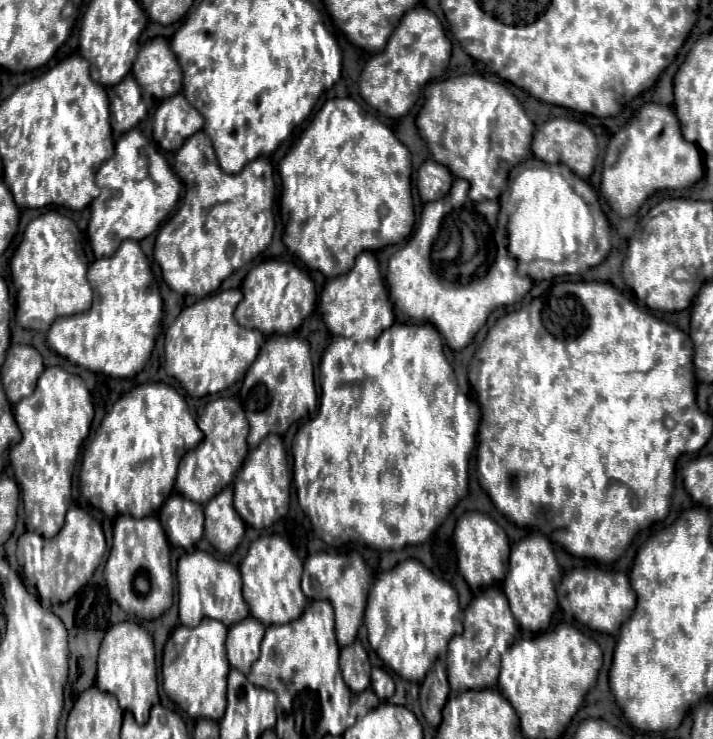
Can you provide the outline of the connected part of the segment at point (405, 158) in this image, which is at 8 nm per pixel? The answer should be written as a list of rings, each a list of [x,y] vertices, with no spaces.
[[[331,99],[331,101],[327,101],[323,105],[323,109],[313,117],[313,121],[309,123],[309,127],[303,131],[303,135],[295,143],[295,147],[281,159],[281,163],[279,163],[279,175],[281,175],[281,185],[283,185],[281,211],[287,215],[283,243],[307,267],[321,271],[325,277],[345,275],[347,271],[351,271],[351,267],[355,263],[355,257],[361,251],[377,251],[377,249],[383,249],[387,245],[395,245],[395,243],[403,241],[411,233],[411,229],[413,229],[415,213],[413,213],[413,199],[411,199],[411,155],[409,155],[407,147],[395,137],[395,133],[389,127],[385,127],[377,117],[365,113],[353,99]]]

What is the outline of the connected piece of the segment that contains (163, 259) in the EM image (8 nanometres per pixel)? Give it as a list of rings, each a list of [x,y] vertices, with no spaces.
[[[203,131],[191,135],[185,145],[175,155],[173,165],[177,177],[185,185],[183,203],[179,205],[177,213],[163,225],[155,241],[155,261],[163,271],[165,283],[181,293],[181,295],[195,295],[207,297],[219,289],[219,285],[239,267],[255,259],[265,247],[271,243],[273,237],[273,195],[275,195],[275,181],[273,181],[273,167],[267,159],[255,159],[245,165],[241,173],[227,175],[221,171],[215,151],[211,147],[209,137]]]

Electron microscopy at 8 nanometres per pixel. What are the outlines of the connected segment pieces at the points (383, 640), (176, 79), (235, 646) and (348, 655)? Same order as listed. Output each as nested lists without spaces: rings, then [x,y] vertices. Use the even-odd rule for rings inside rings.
[[[407,559],[377,575],[367,599],[365,625],[369,631],[369,643],[385,665],[403,679],[421,683],[437,655],[447,649],[449,639],[461,631],[457,591],[421,561]]]
[[[155,37],[139,50],[131,73],[155,99],[163,100],[181,93],[183,73],[165,37]]]
[[[251,617],[229,627],[225,645],[227,645],[229,665],[233,669],[243,671],[245,675],[249,673],[255,659],[259,659],[259,643],[263,639],[263,631],[265,631],[265,625]]]
[[[355,639],[355,643],[341,649],[339,665],[341,665],[341,673],[343,673],[345,683],[351,687],[353,693],[361,693],[369,687],[371,665],[369,665],[367,653],[365,653],[359,639]]]

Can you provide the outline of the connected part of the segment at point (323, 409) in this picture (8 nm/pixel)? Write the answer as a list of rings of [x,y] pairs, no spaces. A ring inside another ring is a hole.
[[[387,305],[387,307],[383,307],[383,309],[381,309],[381,321],[379,321],[379,325],[381,325],[381,329],[379,329],[379,331],[381,331],[381,337],[379,337],[379,339],[367,339],[367,341],[353,341],[353,339],[347,339],[347,337],[341,337],[341,335],[333,335],[333,333],[331,333],[331,331],[329,331],[329,332],[330,332],[330,335],[331,335],[331,341],[330,341],[330,344],[329,344],[329,346],[328,346],[328,347],[327,347],[327,349],[326,349],[326,351],[325,351],[325,355],[323,355],[323,359],[321,359],[321,399],[319,399],[319,413],[317,413],[317,415],[316,415],[316,416],[315,416],[315,417],[313,417],[313,418],[311,418],[311,420],[309,420],[309,421],[307,421],[307,422],[306,422],[306,423],[304,423],[304,424],[303,424],[303,427],[301,427],[301,429],[299,429],[299,431],[297,431],[297,435],[295,435],[295,439],[293,439],[293,483],[295,483],[295,487],[297,487],[297,495],[299,495],[299,505],[301,505],[301,509],[303,509],[303,511],[305,511],[305,515],[307,515],[307,517],[309,517],[309,519],[311,519],[311,523],[313,523],[313,527],[315,527],[315,533],[317,533],[317,535],[319,535],[319,537],[321,537],[321,539],[323,539],[323,541],[325,541],[325,543],[329,543],[329,545],[343,545],[343,543],[345,543],[345,541],[361,541],[361,543],[365,543],[365,545],[369,545],[369,547],[373,547],[373,549],[403,549],[403,547],[405,547],[405,545],[419,545],[419,543],[425,543],[425,541],[427,541],[427,539],[429,539],[429,537],[431,537],[431,535],[433,535],[433,531],[435,531],[435,529],[437,529],[437,527],[439,527],[439,525],[441,525],[441,523],[443,523],[443,521],[445,521],[445,517],[447,517],[447,515],[449,515],[449,513],[451,513],[451,509],[453,509],[453,507],[455,507],[455,505],[457,505],[457,501],[459,501],[459,499],[462,499],[462,500],[461,500],[461,501],[460,501],[460,502],[459,502],[459,503],[458,503],[458,505],[457,505],[457,506],[456,506],[456,508],[455,508],[455,509],[457,509],[457,510],[458,510],[458,509],[460,509],[460,514],[461,514],[461,513],[462,513],[462,512],[464,512],[464,511],[471,511],[471,507],[469,507],[469,505],[471,505],[471,503],[469,503],[469,498],[464,498],[464,499],[463,499],[463,497],[465,497],[465,495],[467,495],[467,492],[468,492],[468,495],[469,495],[469,494],[470,494],[470,493],[471,493],[471,483],[473,483],[473,481],[477,481],[477,483],[478,483],[478,484],[479,484],[479,482],[478,482],[478,479],[477,479],[477,477],[476,477],[476,472],[475,472],[475,471],[477,471],[477,461],[476,461],[476,457],[475,457],[475,455],[472,455],[472,457],[471,457],[471,454],[472,454],[472,453],[473,453],[473,452],[474,452],[474,450],[475,450],[475,447],[476,447],[476,443],[477,443],[477,432],[478,432],[478,427],[479,427],[479,421],[481,421],[481,413],[479,413],[479,405],[477,405],[477,403],[475,403],[475,401],[469,401],[469,399],[467,399],[467,397],[465,397],[465,395],[463,395],[463,393],[461,393],[461,391],[459,391],[459,389],[457,389],[457,379],[455,379],[455,373],[453,373],[453,369],[451,369],[451,365],[449,365],[449,363],[447,363],[447,359],[445,359],[445,355],[443,355],[443,341],[441,341],[441,335],[439,335],[439,331],[435,331],[435,327],[431,327],[431,325],[429,325],[429,323],[425,323],[425,325],[412,325],[412,324],[407,324],[407,323],[398,323],[398,322],[396,322],[396,319],[395,319],[395,317],[394,317],[394,313],[393,313],[393,308],[392,308],[392,305],[391,305],[391,315],[389,315],[389,305]]]

